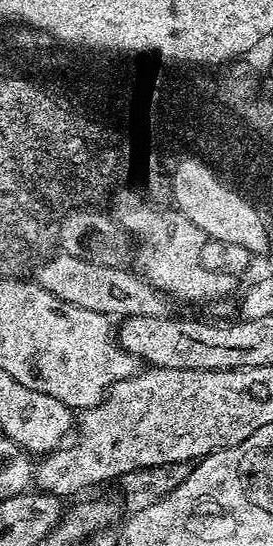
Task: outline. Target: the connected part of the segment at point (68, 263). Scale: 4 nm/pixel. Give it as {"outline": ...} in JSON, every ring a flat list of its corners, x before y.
{"outline":[[57,252,54,258,47,259,38,268,35,281,43,288,47,288,47,292,59,296,59,300,67,300,79,308,87,308,87,312,122,317,129,317,132,314,166,317,170,313,170,299,153,287,150,282,145,281,140,273,125,269,121,266,95,264,91,260]]}

